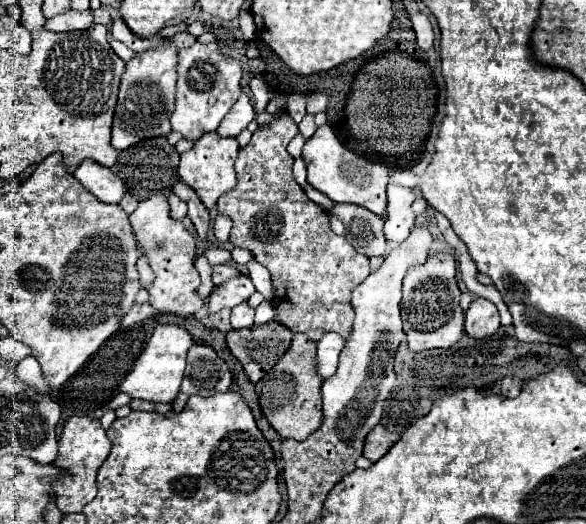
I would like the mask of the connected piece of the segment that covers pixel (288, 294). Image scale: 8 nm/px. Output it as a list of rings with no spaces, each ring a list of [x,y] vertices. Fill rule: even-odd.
[[[282,110],[278,112],[270,124],[260,126],[252,140],[240,148],[240,154],[236,158],[236,176],[238,186],[230,190],[230,194],[222,196],[218,200],[218,214],[226,214],[232,220],[232,232],[230,232],[230,244],[238,248],[246,248],[254,254],[254,258],[266,266],[272,274],[274,282],[274,300],[276,304],[276,316],[274,320],[288,326],[292,332],[302,332],[310,336],[312,340],[320,340],[326,332],[336,332],[342,338],[348,338],[354,322],[354,308],[350,304],[352,290],[366,280],[370,274],[368,256],[362,256],[354,250],[354,246],[342,238],[336,236],[330,230],[330,216],[328,212],[314,204],[306,192],[294,182],[292,176],[292,156],[286,152],[288,142],[298,134],[298,124],[292,120],[292,116]]]

